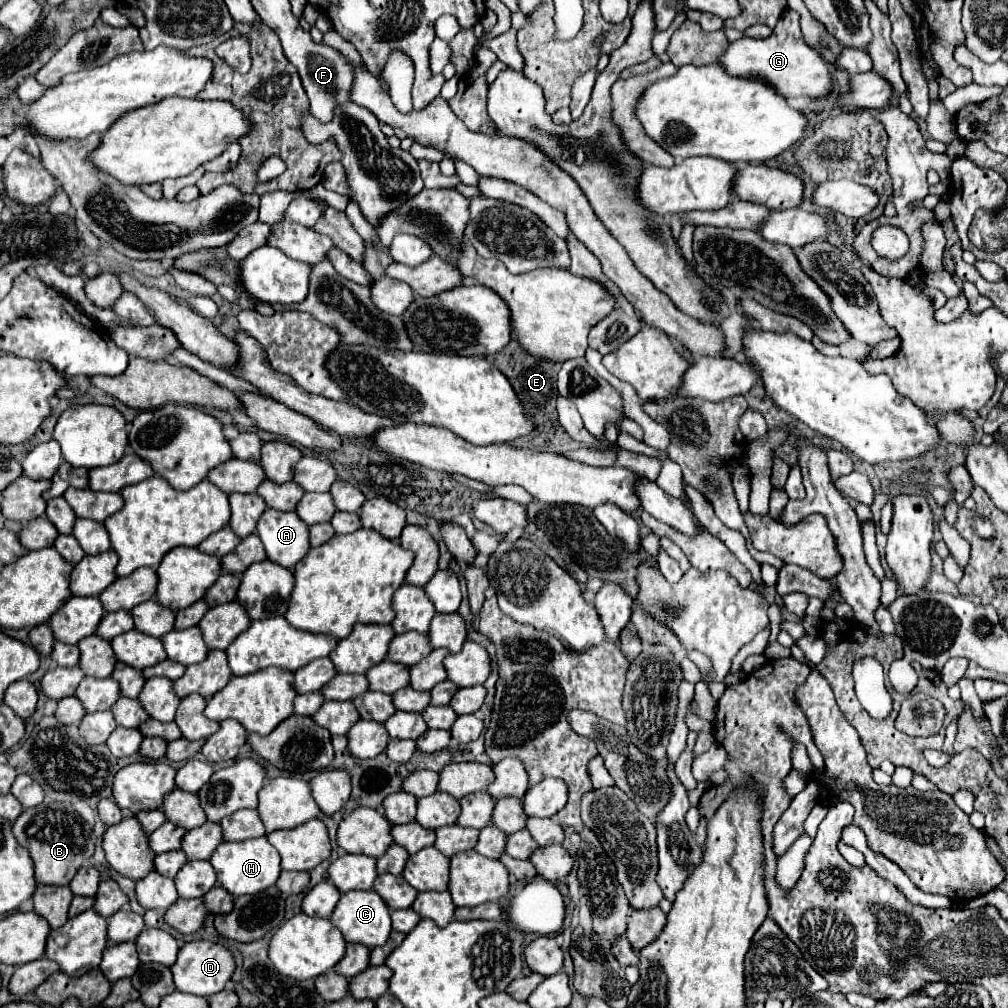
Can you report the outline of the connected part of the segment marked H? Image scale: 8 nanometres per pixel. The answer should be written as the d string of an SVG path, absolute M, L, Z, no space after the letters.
M267 836L243 842L223 842L217 846L209 860L217 872L217 882L225 886L233 896L255 894L269 886L273 886L281 874L281 856L273 844L269 844Z

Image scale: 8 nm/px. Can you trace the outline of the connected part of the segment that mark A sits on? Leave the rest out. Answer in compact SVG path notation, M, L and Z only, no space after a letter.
M267 508L257 522L257 534L267 558L285 568L293 568L311 550L309 526L295 512Z

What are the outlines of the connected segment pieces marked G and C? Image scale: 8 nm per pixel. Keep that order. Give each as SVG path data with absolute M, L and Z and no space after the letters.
M789 8L781 14L771 38L757 40L743 36L729 44L729 48L717 58L717 62L731 76L763 78L783 98L802 97L802 110L813 105L817 99L828 97L833 88L827 62L823 62L823 58L805 44L805 40L801 38L799 14Z
M375 890L345 892L331 916L331 922L343 932L347 942L359 942L369 948L383 946L391 934L391 910Z

